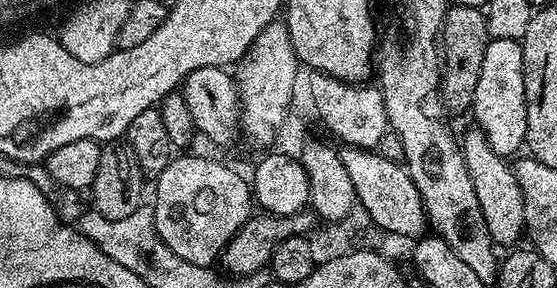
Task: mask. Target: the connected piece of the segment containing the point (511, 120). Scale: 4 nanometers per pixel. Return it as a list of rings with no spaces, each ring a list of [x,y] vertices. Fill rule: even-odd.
[[[489,39],[486,58],[482,58],[482,74],[470,109],[475,127],[483,132],[486,142],[502,158],[512,158],[526,141],[526,86],[524,85],[524,46],[518,40]]]

